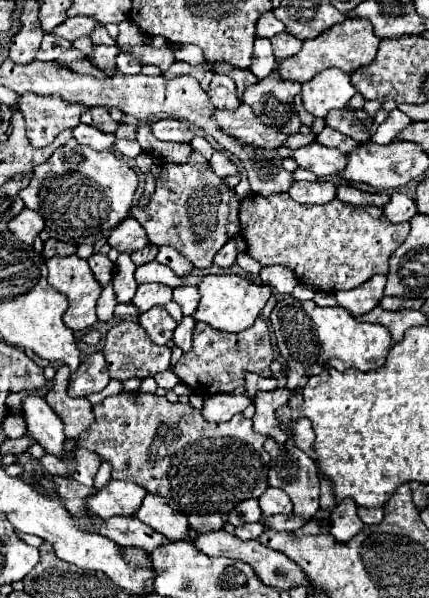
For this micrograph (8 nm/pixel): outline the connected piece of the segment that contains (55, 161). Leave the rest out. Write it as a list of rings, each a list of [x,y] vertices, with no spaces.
[[[71,139],[47,163],[35,167],[29,185],[21,191],[21,199],[25,207],[43,215],[47,229],[59,241],[75,243],[75,239],[117,227],[131,209],[137,185],[137,173],[123,159],[117,159],[113,151],[95,151]]]

